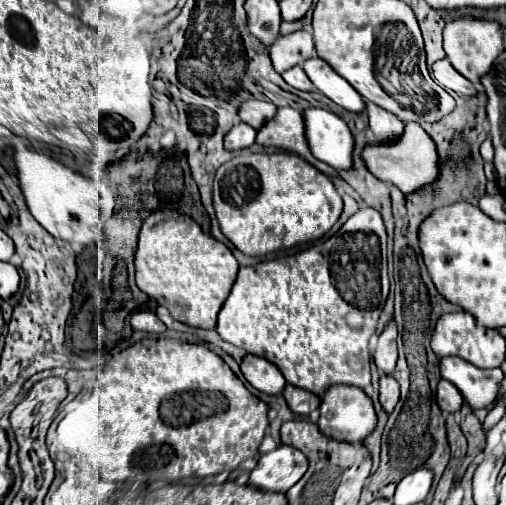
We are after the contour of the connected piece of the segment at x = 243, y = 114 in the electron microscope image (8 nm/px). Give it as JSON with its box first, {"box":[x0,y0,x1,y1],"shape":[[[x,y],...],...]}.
{"box":[238,100,276,128],"shape":[[[246,100],[244,104],[240,104],[238,108],[238,118],[246,124],[250,124],[252,128],[262,128],[262,124],[266,120],[270,120],[276,112],[276,106],[270,102],[262,102],[262,100]]]}

